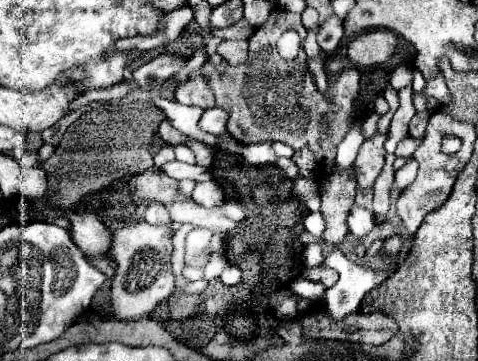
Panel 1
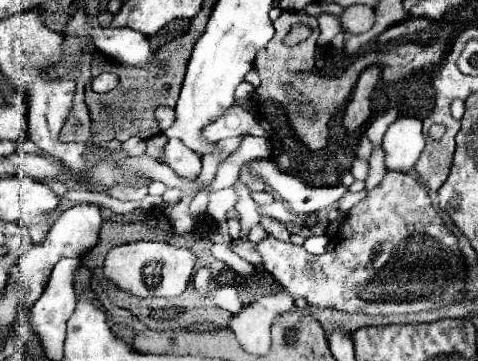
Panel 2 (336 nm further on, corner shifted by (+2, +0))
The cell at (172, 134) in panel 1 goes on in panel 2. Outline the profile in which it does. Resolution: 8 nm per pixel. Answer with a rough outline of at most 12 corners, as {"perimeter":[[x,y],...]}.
{"perimeter":[[129,138],[123,152],[130,156],[145,154],[145,140]]}

